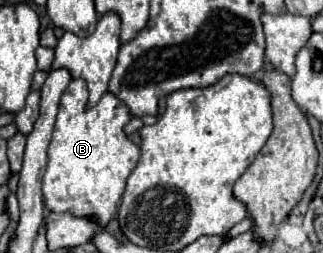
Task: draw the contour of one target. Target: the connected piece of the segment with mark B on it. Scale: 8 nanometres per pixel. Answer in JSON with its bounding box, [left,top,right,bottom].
[43,80,139,228]

